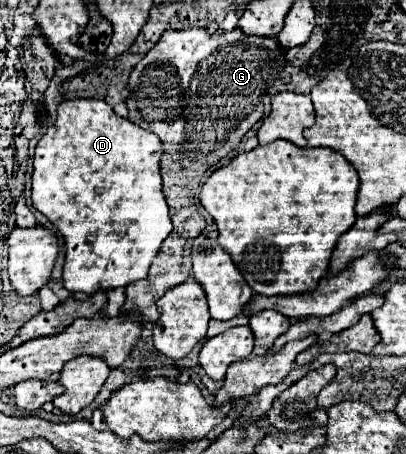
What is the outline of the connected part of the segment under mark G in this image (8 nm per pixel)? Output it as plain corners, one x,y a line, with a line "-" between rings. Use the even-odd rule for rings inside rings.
205,28
187,30
167,30
151,52
133,68
129,76
129,120
133,124
141,122
171,122
173,126
147,126
149,132
157,134
163,144
161,158
161,178
163,190
169,202
169,214
173,222
173,232
165,238
161,252
151,264
149,276
141,282
127,286
127,300
123,312
139,310
145,320
157,322
157,300
179,282
191,276
191,242
205,230
205,220
197,210
189,210
187,204
197,204
197,192
205,176
217,168
231,148
223,144
239,120
223,120
235,104
263,104
267,90
273,86
279,70
285,66
285,50
275,38
245,36
241,30
227,34
209,32
-
217,148
219,152
217,160

